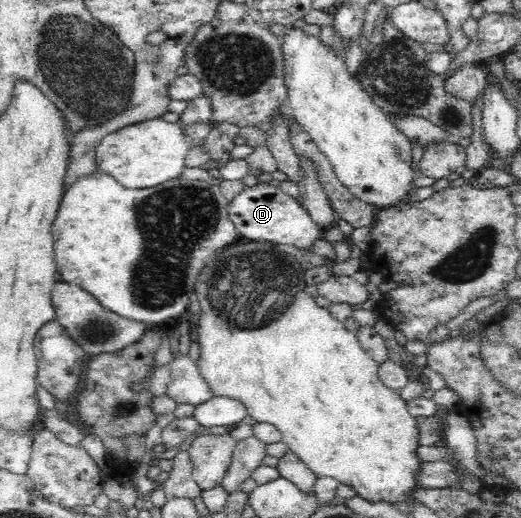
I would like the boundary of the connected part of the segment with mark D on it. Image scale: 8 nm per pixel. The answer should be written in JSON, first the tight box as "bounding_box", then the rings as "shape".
{"bounding_box":[229,178,323,251],"shape":[[[267,178],[252,188],[244,188],[229,203],[229,216],[242,239],[293,246],[303,251],[308,251],[323,232],[303,209],[302,203],[286,195],[280,187],[268,183]]]}

